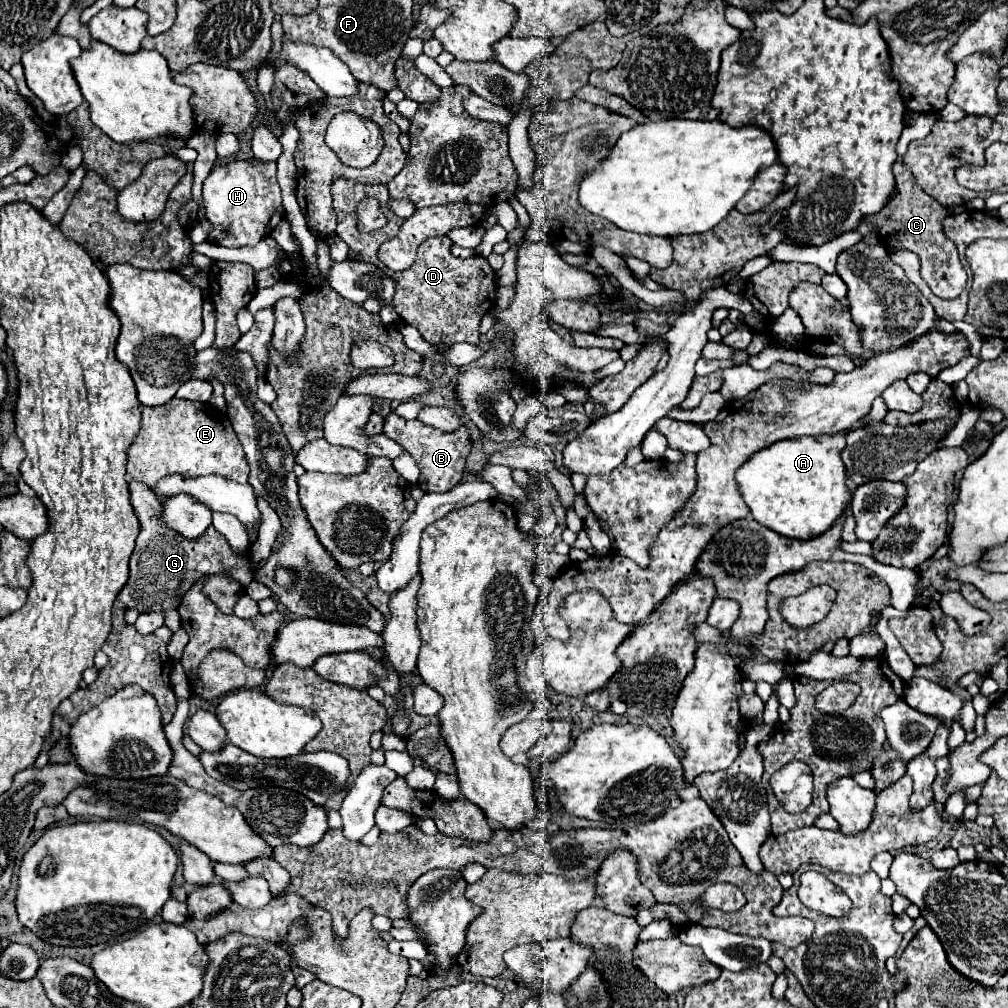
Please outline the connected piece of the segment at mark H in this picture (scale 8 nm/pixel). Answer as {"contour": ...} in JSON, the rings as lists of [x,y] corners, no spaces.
{"contour":[[[232,160],[228,164],[218,164],[212,168],[208,178],[202,186],[202,208],[206,220],[212,224],[214,232],[210,232],[210,242],[228,248],[244,248],[256,246],[264,236],[268,236],[276,224],[284,218],[280,186],[276,182],[276,162],[246,162],[246,160]]]}

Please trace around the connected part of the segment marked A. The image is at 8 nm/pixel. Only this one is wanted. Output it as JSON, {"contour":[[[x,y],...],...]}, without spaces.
{"contour":[[[848,430],[824,438],[782,440],[758,450],[750,462],[744,462],[736,470],[736,482],[754,520],[782,536],[798,540],[810,540],[826,532],[850,504],[840,458],[846,434]]]}

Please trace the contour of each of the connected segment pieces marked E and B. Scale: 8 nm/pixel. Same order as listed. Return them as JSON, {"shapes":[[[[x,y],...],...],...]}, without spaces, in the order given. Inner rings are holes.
{"shapes":[[[[174,398],[164,406],[142,406],[142,426],[128,448],[126,472],[128,478],[140,480],[146,486],[176,472],[192,478],[222,474],[236,482],[246,482],[248,462],[226,414],[222,418],[210,404]]],[[[390,412],[384,422],[384,434],[388,438],[392,438],[394,442],[398,442],[408,454],[412,454],[412,458],[416,460],[416,464],[420,468],[418,486],[424,492],[448,492],[456,484],[462,482],[464,464],[466,464],[466,458],[472,448],[470,432],[466,426],[460,426],[454,432],[442,432],[442,430],[422,424],[420,420],[404,420],[404,418],[396,416],[394,412]]]]}

